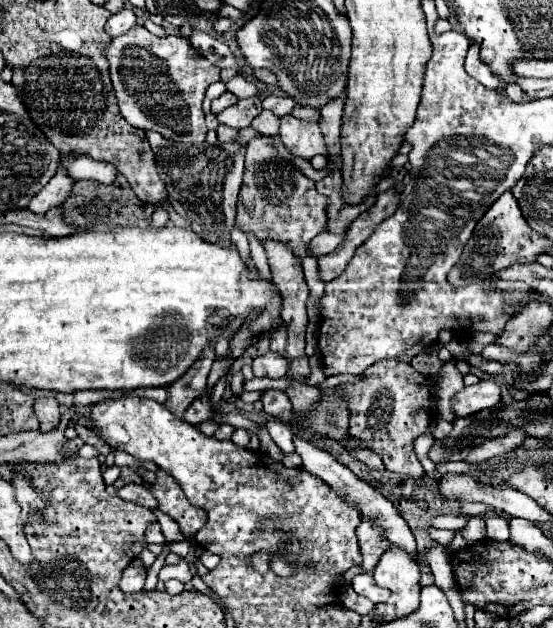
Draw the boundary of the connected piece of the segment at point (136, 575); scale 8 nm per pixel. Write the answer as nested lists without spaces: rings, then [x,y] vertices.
[[[128,566],[128,568],[122,572],[122,578],[120,578],[118,586],[120,586],[122,592],[134,594],[134,592],[140,592],[140,590],[144,588],[144,582],[146,582],[146,572],[140,570],[140,568]]]

